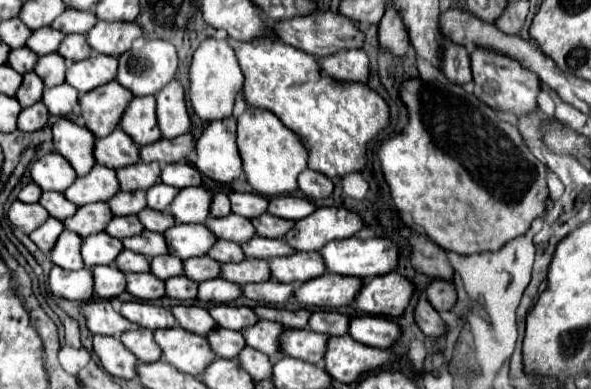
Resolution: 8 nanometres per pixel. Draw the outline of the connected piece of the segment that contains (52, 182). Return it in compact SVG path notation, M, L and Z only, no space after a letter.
M48 153L36 159L30 165L30 175L32 181L42 191L60 191L60 193L66 191L76 179L76 173L72 171L70 163L58 153Z

